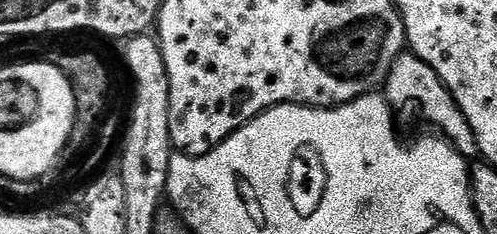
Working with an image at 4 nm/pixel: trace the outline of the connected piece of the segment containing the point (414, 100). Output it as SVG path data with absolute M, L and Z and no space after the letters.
M411 51L401 53L395 60L382 91L385 101L399 120L401 118L406 123L412 123L420 118L438 128L435 130L441 131L449 144L455 146L465 160L470 161L479 156L480 148L476 136L470 125L466 123L466 117L462 115L457 101L438 79L437 72L429 64L418 59L415 53Z

